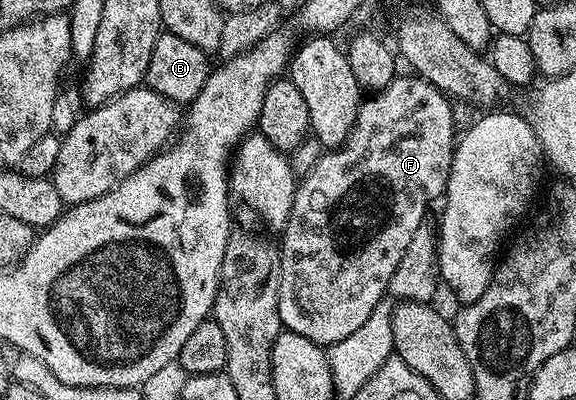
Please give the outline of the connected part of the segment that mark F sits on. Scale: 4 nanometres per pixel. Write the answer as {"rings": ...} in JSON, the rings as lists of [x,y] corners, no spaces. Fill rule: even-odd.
{"rings":[[[398,75],[393,78],[387,87],[376,90],[372,95],[366,96],[357,108],[357,118],[353,124],[353,130],[349,133],[349,138],[339,149],[330,149],[322,152],[321,158],[311,167],[311,171],[306,177],[300,178],[297,190],[291,203],[291,215],[287,219],[285,228],[280,234],[279,248],[281,250],[281,282],[279,283],[279,319],[282,326],[290,333],[298,333],[307,339],[311,339],[315,344],[328,347],[339,343],[339,339],[347,339],[358,327],[363,327],[371,319],[371,311],[382,304],[386,296],[391,275],[395,275],[395,267],[399,267],[399,259],[403,259],[403,251],[407,251],[407,243],[415,239],[415,231],[426,220],[425,212],[429,209],[429,201],[433,201],[442,196],[447,187],[447,179],[451,171],[453,162],[453,151],[455,148],[455,133],[453,137],[453,109],[450,98],[439,92],[430,81],[424,81],[416,75]],[[341,201],[373,201],[373,205],[389,205],[389,233],[373,233],[373,241],[369,245],[361,245],[357,253],[337,253],[337,245],[333,245],[333,217],[341,217],[341,213],[333,213],[333,205],[341,205]]]}

